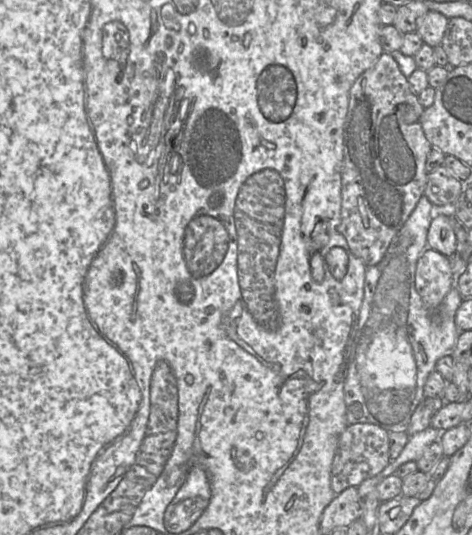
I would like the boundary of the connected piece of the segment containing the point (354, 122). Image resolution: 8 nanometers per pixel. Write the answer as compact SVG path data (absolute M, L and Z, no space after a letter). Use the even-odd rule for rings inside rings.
M383 52L378 61L364 71L349 92L349 104L343 125L343 178L341 218L338 231L345 237L349 249L366 266L381 261L391 241L405 224L424 195L427 184L426 160L433 148L421 124L424 107L401 72L391 54ZM400 105L410 106L416 121L406 124L400 118Z

